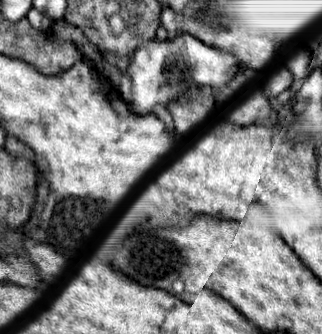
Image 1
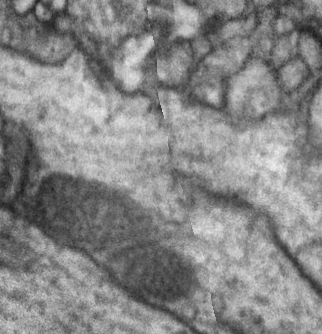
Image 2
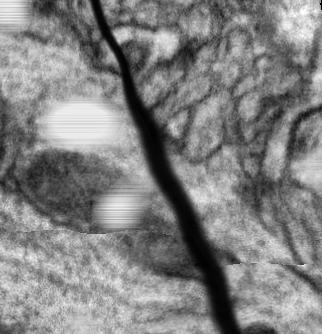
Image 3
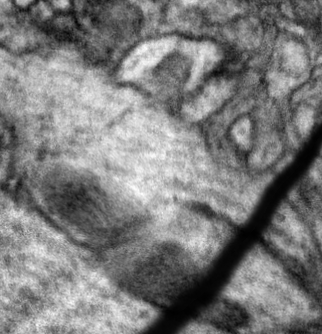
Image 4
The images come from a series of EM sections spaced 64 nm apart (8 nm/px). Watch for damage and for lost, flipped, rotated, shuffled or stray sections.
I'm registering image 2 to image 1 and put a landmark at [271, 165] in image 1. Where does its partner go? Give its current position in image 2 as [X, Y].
[284, 178]

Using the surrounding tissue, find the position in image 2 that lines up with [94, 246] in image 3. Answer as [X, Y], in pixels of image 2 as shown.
[63, 265]

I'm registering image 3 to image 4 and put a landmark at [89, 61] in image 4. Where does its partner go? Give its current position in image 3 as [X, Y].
[76, 45]

